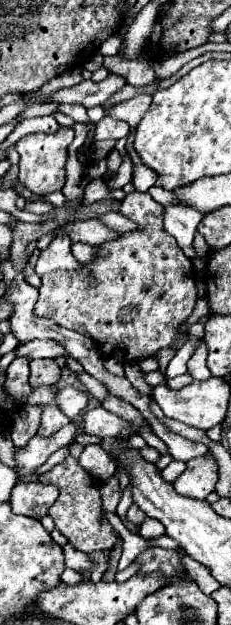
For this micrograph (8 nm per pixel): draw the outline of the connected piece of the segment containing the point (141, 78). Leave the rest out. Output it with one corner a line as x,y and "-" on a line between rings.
104,57
104,67
116,75
122,75
132,87
148,87
154,83
156,75
150,61
132,59
122,61
122,57

